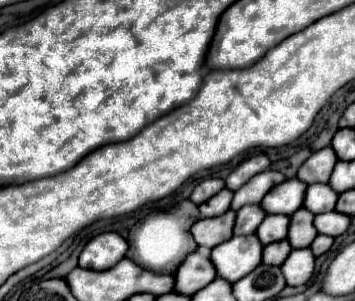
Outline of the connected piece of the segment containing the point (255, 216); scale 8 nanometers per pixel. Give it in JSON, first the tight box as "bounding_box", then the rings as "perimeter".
{"bounding_box":[234,205,266,235],"perimeter":[[[246,205],[236,213],[236,225],[234,225],[234,235],[252,235],[256,233],[258,225],[266,213],[262,211],[260,205]]]}

